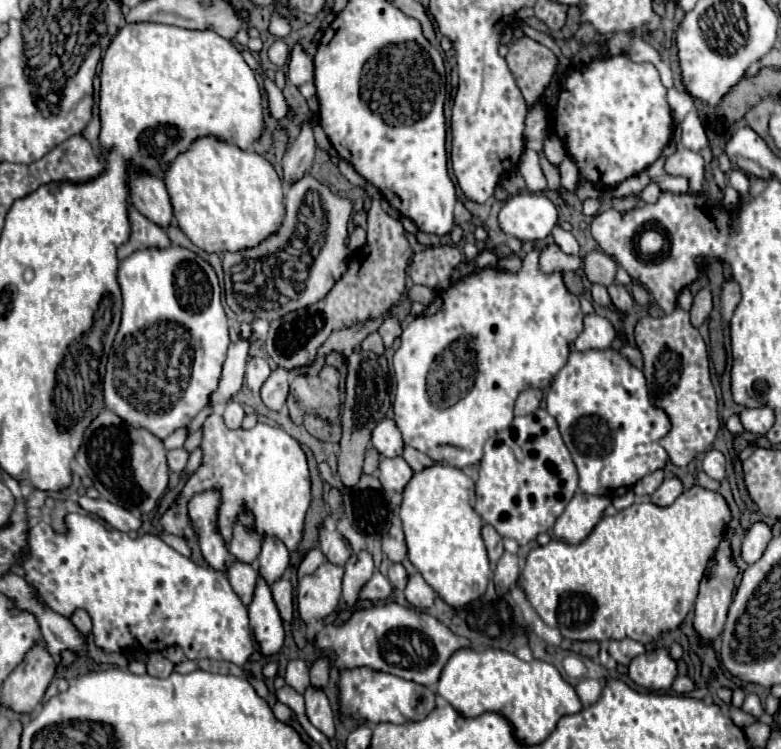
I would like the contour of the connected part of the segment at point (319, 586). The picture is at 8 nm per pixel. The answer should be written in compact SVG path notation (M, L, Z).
M325 561L315 573L305 575L297 585L297 609L299 617L309 623L313 619L323 621L331 615L341 599L343 569Z

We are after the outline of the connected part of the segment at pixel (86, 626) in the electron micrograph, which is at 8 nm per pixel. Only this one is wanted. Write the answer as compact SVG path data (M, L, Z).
M77 609L77 611L71 615L71 621L73 621L75 629L77 629L83 637L87 637L87 635L91 633L91 619L89 619L89 615L87 615L83 609Z

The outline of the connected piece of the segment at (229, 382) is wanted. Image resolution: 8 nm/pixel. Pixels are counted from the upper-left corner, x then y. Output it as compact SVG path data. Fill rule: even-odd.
M239 339L229 345L229 353L227 353L227 359L221 369L221 381L219 381L217 389L209 395L211 405L227 403L241 389L247 359L249 359L249 343L247 341Z

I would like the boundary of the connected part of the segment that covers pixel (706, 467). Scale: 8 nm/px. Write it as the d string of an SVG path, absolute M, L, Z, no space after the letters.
M707 451L705 459L703 459L703 471L711 477L711 479L717 479L721 481L725 477L725 457L721 451Z

